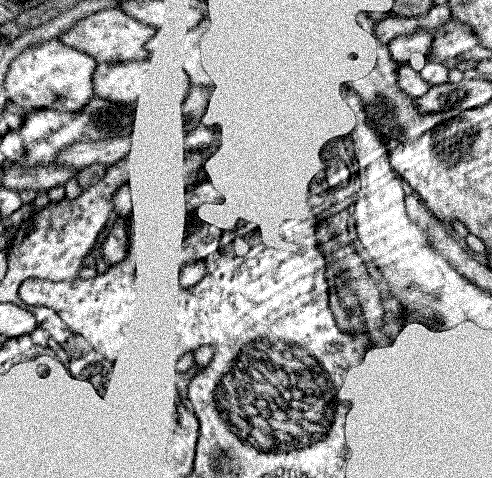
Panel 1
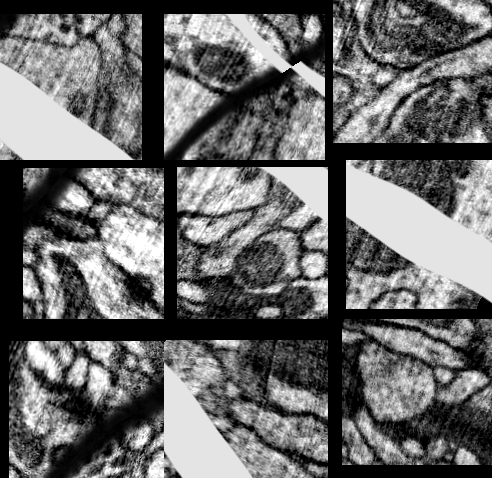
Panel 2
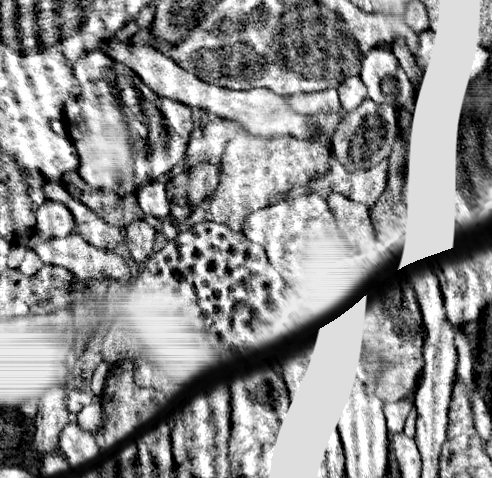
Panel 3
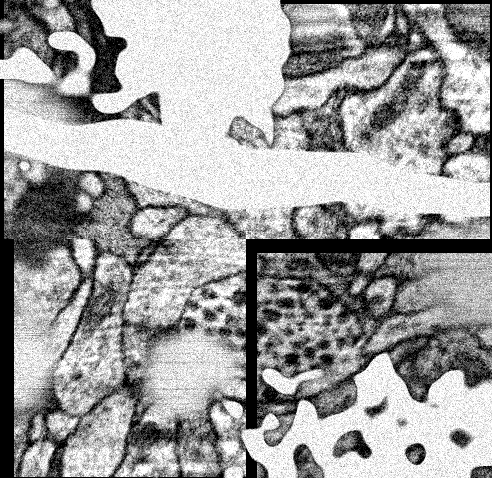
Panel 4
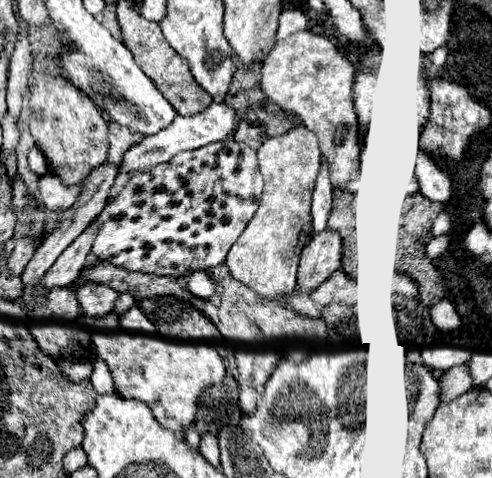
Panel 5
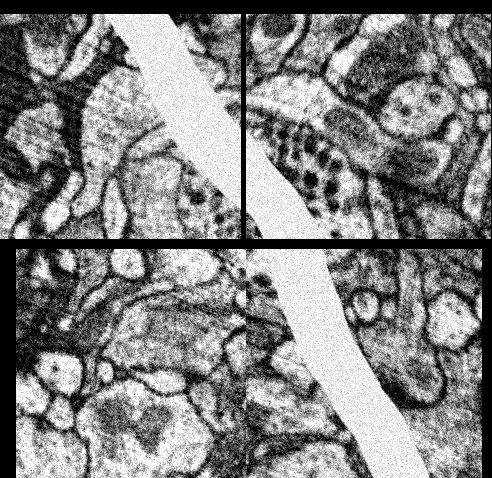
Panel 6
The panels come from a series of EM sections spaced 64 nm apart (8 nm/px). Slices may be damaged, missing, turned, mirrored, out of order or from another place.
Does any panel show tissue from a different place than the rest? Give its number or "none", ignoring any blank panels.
1

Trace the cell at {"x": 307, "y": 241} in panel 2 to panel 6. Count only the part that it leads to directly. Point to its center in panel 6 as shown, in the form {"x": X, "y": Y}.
{"x": 166, "y": 382}

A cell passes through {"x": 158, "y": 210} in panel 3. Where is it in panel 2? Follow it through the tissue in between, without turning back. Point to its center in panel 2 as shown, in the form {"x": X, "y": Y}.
{"x": 161, "y": 466}

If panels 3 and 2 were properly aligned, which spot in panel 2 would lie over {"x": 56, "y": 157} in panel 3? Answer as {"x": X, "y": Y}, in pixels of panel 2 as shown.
{"x": 118, "y": 248}

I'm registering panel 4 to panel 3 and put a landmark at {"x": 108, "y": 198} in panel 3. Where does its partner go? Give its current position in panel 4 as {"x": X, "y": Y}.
{"x": 416, "y": 258}

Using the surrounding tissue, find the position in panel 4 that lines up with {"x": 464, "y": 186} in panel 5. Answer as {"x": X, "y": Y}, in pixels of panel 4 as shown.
{"x": 50, "y": 238}

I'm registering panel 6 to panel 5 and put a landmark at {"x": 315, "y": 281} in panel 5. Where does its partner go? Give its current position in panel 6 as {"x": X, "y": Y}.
{"x": 129, "y": 278}

